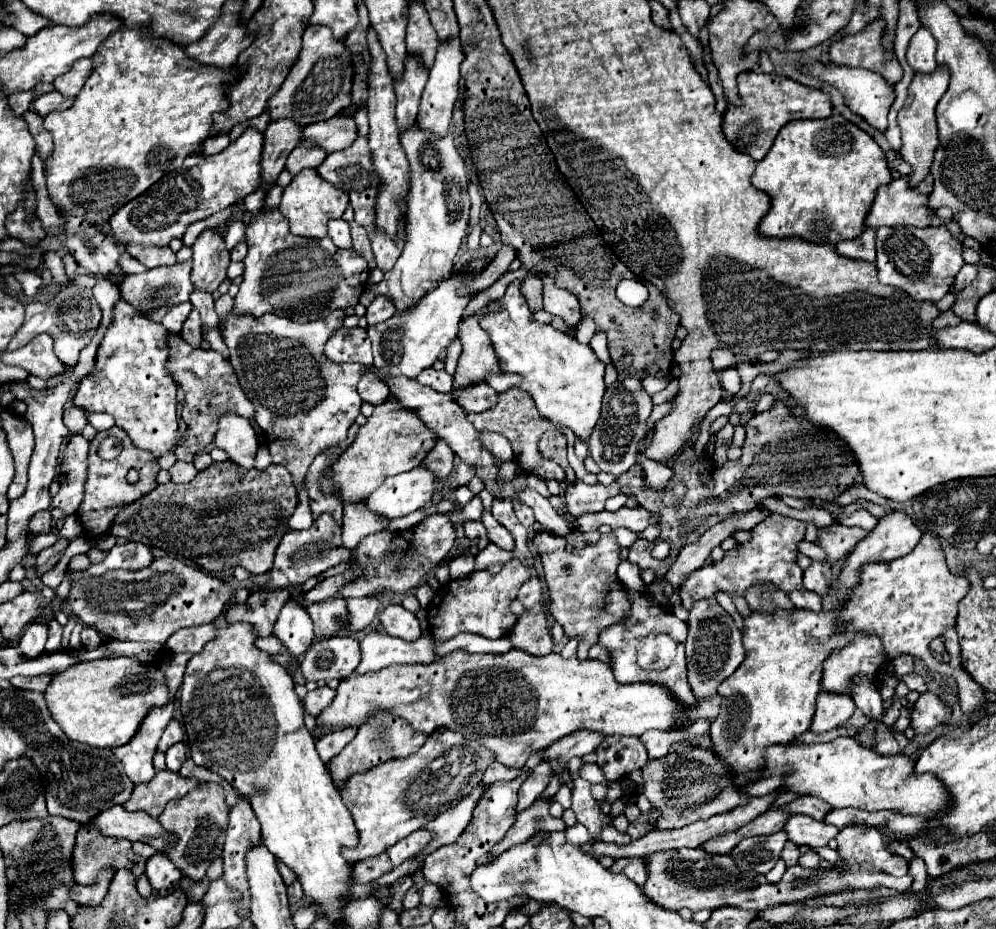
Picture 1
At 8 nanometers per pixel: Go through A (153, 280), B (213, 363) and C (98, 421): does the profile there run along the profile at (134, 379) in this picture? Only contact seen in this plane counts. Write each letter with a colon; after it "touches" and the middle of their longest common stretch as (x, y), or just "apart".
A: touches (139, 311)
B: touches (166, 360)
C: touches (104, 412)

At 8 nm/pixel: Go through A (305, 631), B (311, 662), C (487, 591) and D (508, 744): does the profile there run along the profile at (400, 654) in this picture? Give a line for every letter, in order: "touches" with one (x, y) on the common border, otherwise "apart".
A: apart
B: touches (360, 657)
C: touches (429, 626)
D: touches (398, 663)

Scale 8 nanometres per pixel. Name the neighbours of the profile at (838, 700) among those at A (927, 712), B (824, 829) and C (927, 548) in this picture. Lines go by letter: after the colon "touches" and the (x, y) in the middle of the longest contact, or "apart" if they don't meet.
A: apart
B: apart
C: touches (815, 709)

